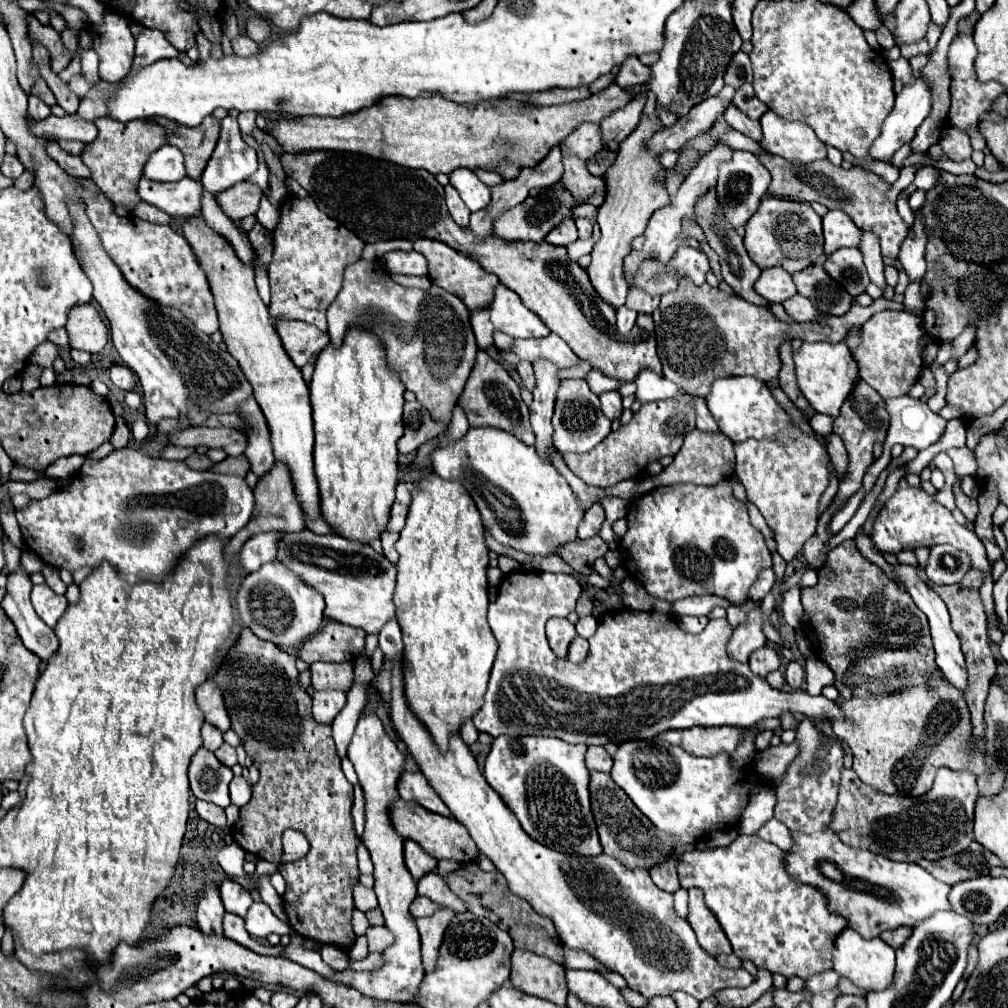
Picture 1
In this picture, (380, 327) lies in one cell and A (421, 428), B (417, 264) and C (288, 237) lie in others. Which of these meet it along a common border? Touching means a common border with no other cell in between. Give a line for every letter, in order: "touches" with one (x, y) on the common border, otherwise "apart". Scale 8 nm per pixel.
A: touches (431, 412)
B: touches (384, 267)
C: touches (338, 293)

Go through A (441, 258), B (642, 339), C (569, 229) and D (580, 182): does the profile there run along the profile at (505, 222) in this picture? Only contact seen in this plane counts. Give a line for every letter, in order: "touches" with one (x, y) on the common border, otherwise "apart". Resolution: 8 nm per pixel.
A: apart
B: touches (516, 240)
C: touches (557, 224)
D: touches (569, 191)

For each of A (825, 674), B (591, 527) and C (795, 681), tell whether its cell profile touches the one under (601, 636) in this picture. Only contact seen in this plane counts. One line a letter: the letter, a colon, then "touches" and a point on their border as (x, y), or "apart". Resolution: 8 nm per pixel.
A: touches (810, 694)
B: apart
C: touches (794, 689)

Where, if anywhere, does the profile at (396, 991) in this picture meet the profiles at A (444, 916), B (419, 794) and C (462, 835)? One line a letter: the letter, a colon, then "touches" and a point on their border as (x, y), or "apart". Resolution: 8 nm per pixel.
A: touches (420, 945)
B: touches (396, 785)
C: touches (392, 821)

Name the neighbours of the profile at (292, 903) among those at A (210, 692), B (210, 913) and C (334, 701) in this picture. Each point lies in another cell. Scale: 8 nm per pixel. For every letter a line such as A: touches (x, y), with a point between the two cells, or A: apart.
A: touches (223, 699)
B: apart
C: touches (314, 717)

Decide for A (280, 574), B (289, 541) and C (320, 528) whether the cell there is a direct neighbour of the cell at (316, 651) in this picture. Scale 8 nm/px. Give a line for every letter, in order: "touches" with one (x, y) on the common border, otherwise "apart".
A: touches (313, 634)
B: touches (347, 624)
C: apart

